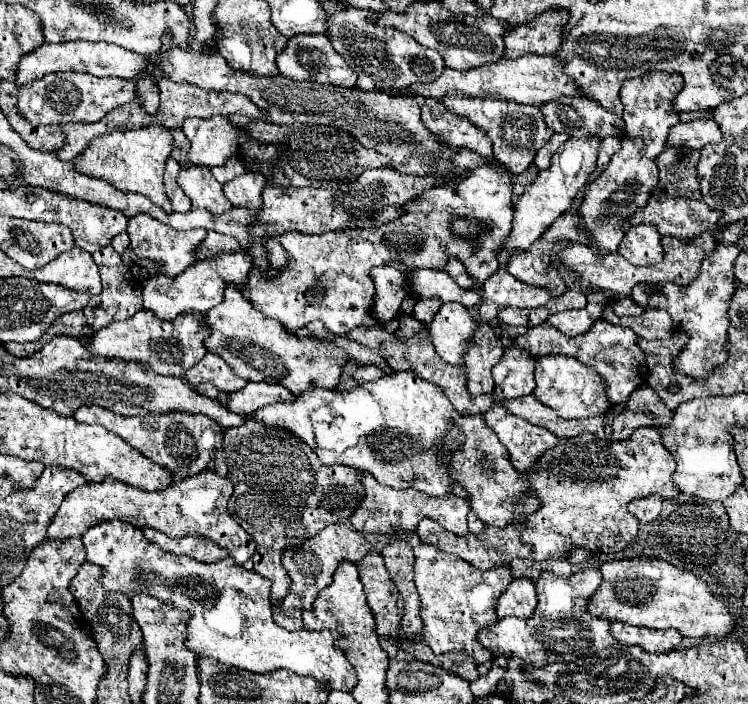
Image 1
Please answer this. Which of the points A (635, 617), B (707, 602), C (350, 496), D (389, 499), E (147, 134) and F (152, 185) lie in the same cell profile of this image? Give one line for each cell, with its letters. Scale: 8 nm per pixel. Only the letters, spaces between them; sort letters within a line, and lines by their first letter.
A B
C
D
E F

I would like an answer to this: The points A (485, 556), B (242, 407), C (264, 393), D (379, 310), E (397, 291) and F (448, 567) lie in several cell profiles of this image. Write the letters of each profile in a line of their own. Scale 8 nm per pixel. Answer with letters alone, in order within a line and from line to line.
A
B C
D E
F

